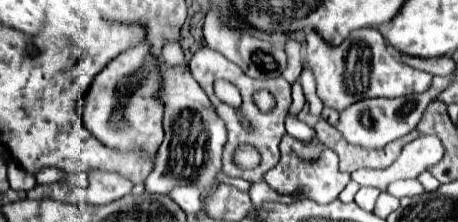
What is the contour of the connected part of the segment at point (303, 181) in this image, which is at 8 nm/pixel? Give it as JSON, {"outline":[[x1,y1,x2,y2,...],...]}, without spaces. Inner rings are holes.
{"outline":[[286,134,280,142,280,152,282,152,282,158,278,166,274,166,264,176,264,181,280,194,292,194,298,186,302,186,310,196,314,196,316,202,328,204,336,200,338,194,350,182,350,175,339,171,337,154,324,148,324,144,320,144,316,136,310,142,300,142]]}

